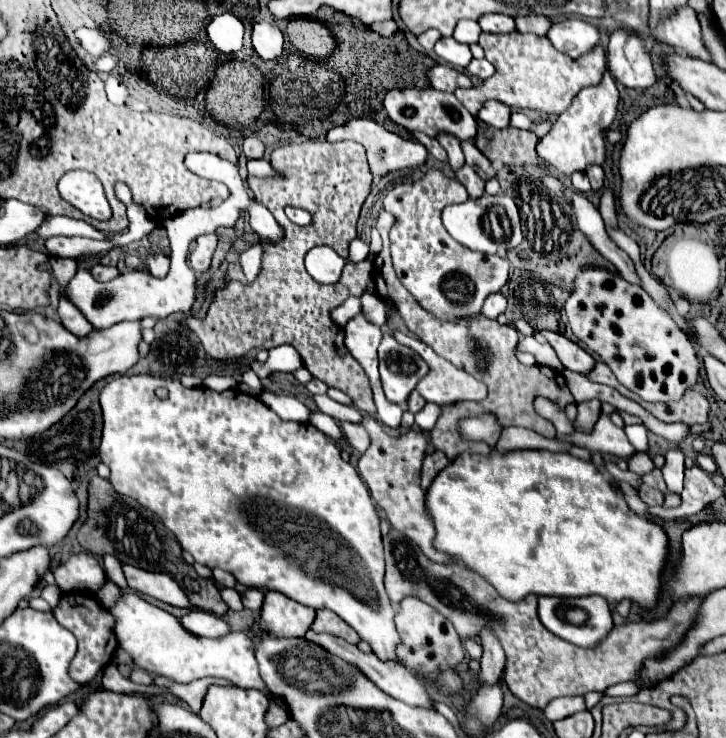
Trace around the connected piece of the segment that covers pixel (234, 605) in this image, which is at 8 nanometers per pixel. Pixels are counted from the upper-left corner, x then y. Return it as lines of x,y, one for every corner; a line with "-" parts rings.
225,588
221,590
220,593
229,609
241,611
244,608
241,600
241,594
239,594
235,589

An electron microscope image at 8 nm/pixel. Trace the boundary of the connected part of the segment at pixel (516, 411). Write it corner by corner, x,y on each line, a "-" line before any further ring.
382,211
375,225
381,234
383,246
381,254
373,262
373,282
377,282
377,290
379,290
381,298
387,300
391,306
395,306
395,310
403,316
403,320
405,320
405,324
407,324
411,334
415,334
421,342
431,346
441,358
453,362
453,366
457,366
457,368
469,372
471,376
479,378
489,388
489,396
483,402
459,402
459,404
453,404
453,406
443,406
443,414
439,416
435,428
431,430
431,444
437,450
443,450
449,460
453,460
455,456
459,456
463,452
485,454
487,446
483,446
481,442
465,440
463,436
459,436
459,428
457,428
461,418
481,416
481,414
495,416
497,422
503,428
507,428
507,426
523,426
523,428
529,428
533,432
543,434
545,438
553,438
555,436
553,424
535,412
533,400
537,396
545,396
545,398
553,400
555,404
559,404
561,408
565,408
567,404
573,404
575,400
571,398
571,392
569,392
569,388
565,384
563,374
559,374
557,370
551,370
547,366
531,366
531,368
523,366
515,358
515,352
513,352
519,334
511,326
501,326
497,320
487,320
481,314
471,318
471,320
467,320
467,322
457,322
457,324
439,322
435,316
427,314
415,302
415,298
411,298
411,294
405,290
405,286
401,286
401,282
399,282
395,270
393,270
389,232
394,222
395,219
389,212

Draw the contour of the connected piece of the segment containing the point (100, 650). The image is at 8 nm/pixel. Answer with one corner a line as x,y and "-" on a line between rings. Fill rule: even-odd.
77,592
75,594
65,594
61,604
53,610
53,614
63,628
67,628
75,634
75,638
79,642
79,650
77,650
75,658
71,660
71,678
75,678
75,682
81,682
81,684
91,682
97,676
97,672
111,662
113,652
117,648
115,634
113,634
115,618
105,614
103,608
95,602
93,596
79,596
-
77,604
81,604
81,606
77,606

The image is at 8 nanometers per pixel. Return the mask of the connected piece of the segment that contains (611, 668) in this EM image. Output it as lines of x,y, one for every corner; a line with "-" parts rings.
391,530
383,544
387,562
385,588
391,602
399,604
407,596
427,602
455,626
461,638
473,638
479,636
481,630
491,630
499,638
507,656
503,672
505,684
519,700
541,710
555,698
603,692
613,684
631,680
631,674
639,670
639,662
643,662
647,654
655,654
655,650
663,650
663,646
671,646
671,642
679,642
679,638
683,638
683,630
687,630
691,614
695,614
701,606
699,602
687,602
687,606
679,602
659,620
613,626
607,638
603,638
597,646
581,648
545,630
537,618
535,594
529,594
519,602
509,602
501,598
485,578
471,574
465,566
453,562
437,564
429,560
419,546
405,540
405,536
397,530

